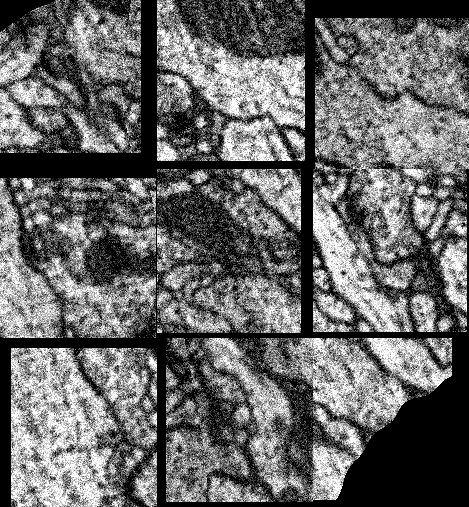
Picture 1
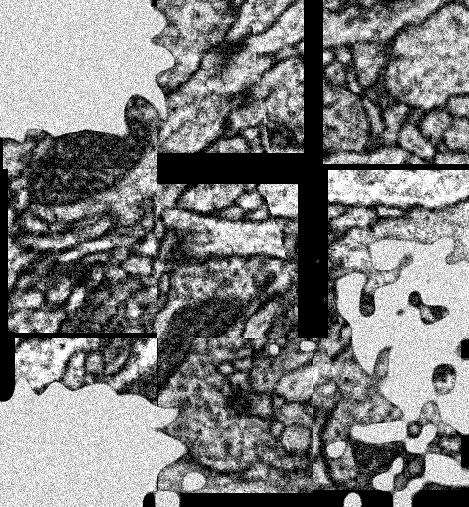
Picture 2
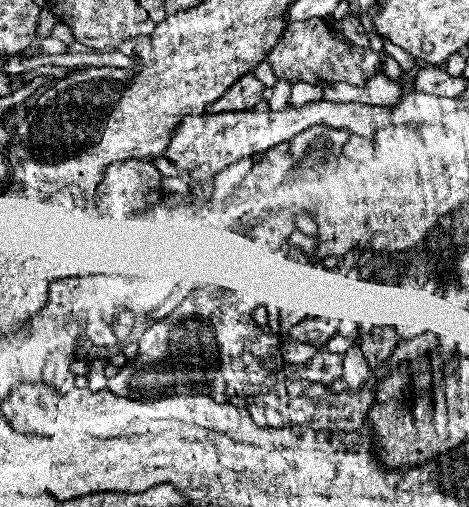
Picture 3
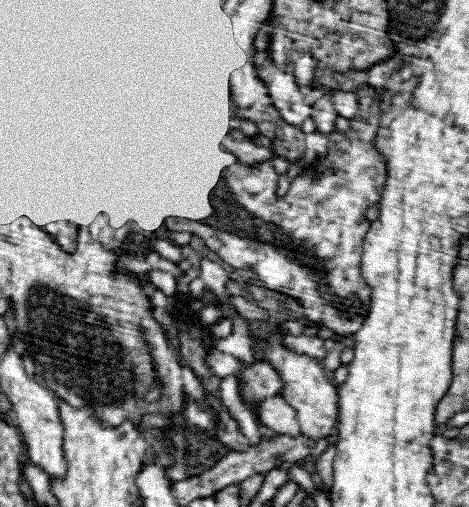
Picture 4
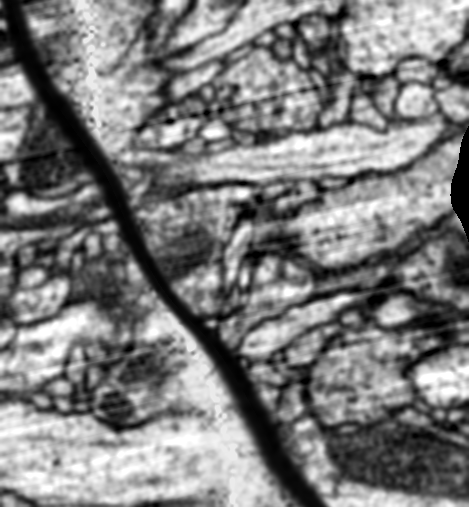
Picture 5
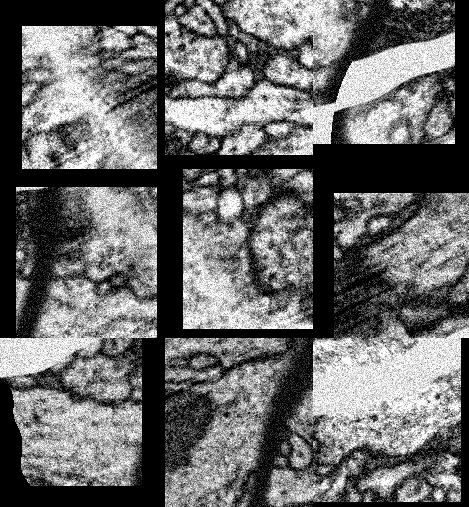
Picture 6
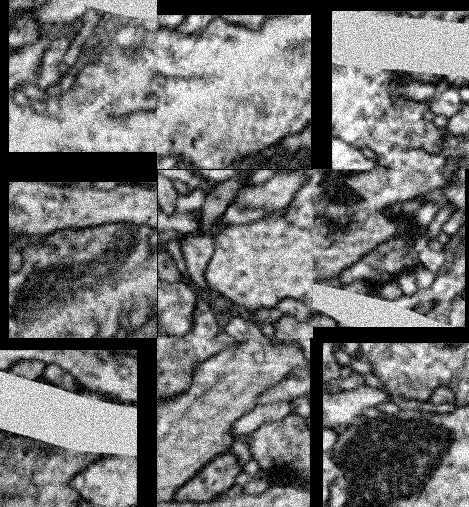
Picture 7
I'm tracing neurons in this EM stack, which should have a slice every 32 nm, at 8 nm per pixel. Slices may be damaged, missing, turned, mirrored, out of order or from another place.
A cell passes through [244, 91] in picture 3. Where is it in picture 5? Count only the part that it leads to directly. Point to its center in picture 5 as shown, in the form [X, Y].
[171, 127]

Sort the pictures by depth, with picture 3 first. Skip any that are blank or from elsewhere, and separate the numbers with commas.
3, 6, 1, 7, 4, 2, 5

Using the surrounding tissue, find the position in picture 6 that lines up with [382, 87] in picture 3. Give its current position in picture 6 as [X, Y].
[232, 79]

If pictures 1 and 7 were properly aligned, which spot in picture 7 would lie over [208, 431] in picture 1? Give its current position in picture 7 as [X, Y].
[34, 462]

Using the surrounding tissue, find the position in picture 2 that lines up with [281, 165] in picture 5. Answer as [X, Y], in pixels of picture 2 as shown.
[334, 188]

